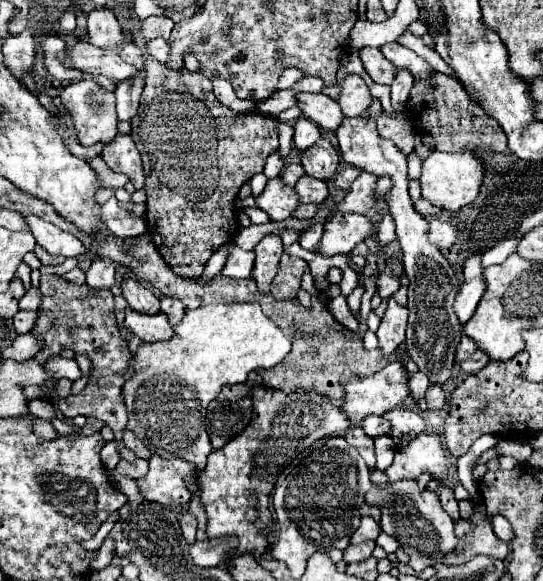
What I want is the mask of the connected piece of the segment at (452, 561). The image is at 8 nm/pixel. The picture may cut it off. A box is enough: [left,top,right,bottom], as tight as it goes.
[443,511,509,565]

